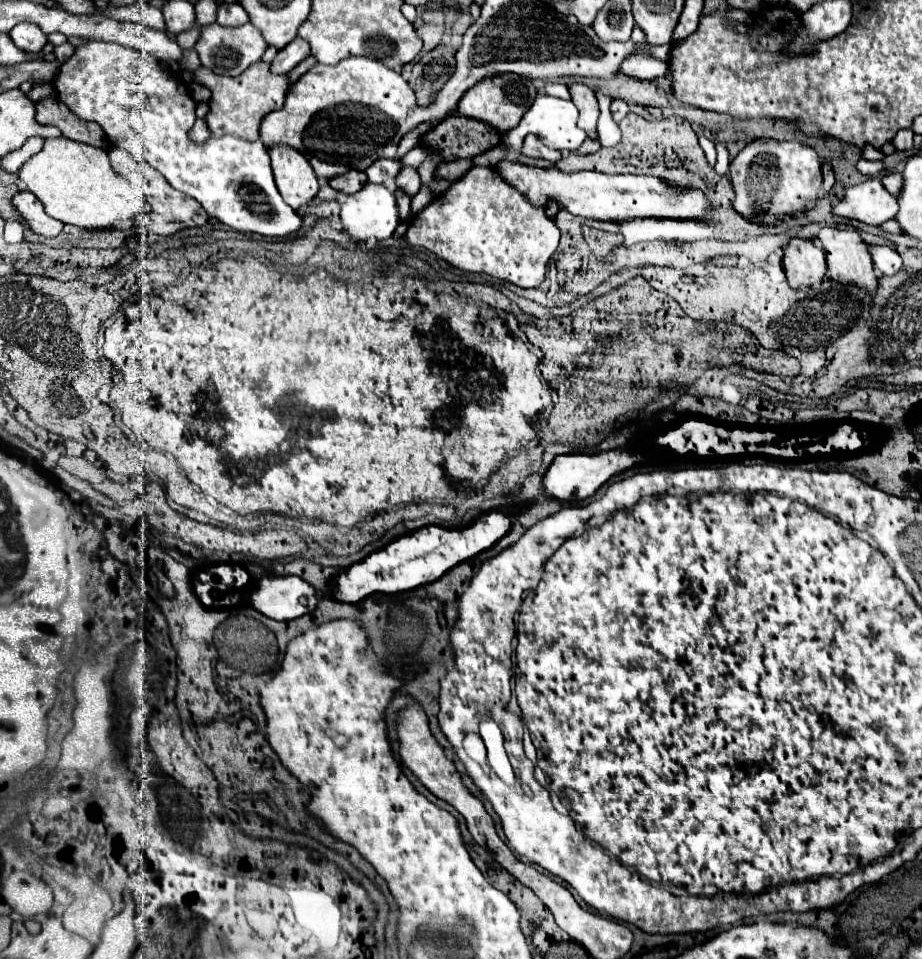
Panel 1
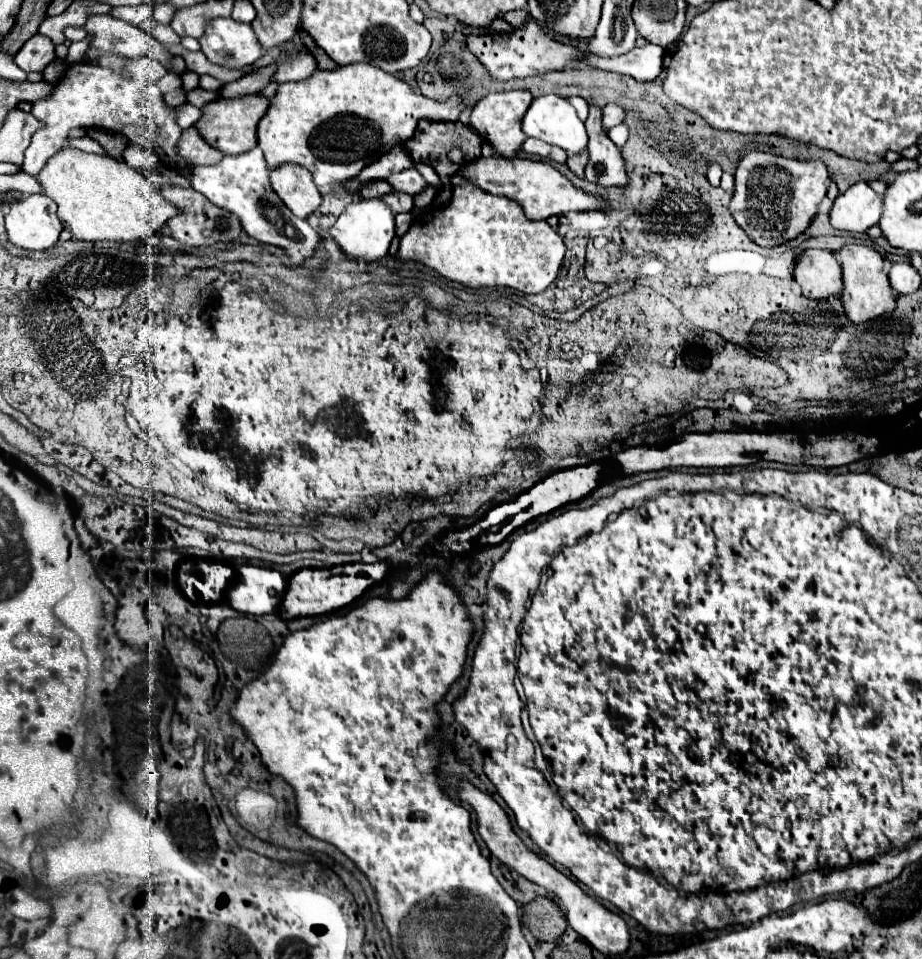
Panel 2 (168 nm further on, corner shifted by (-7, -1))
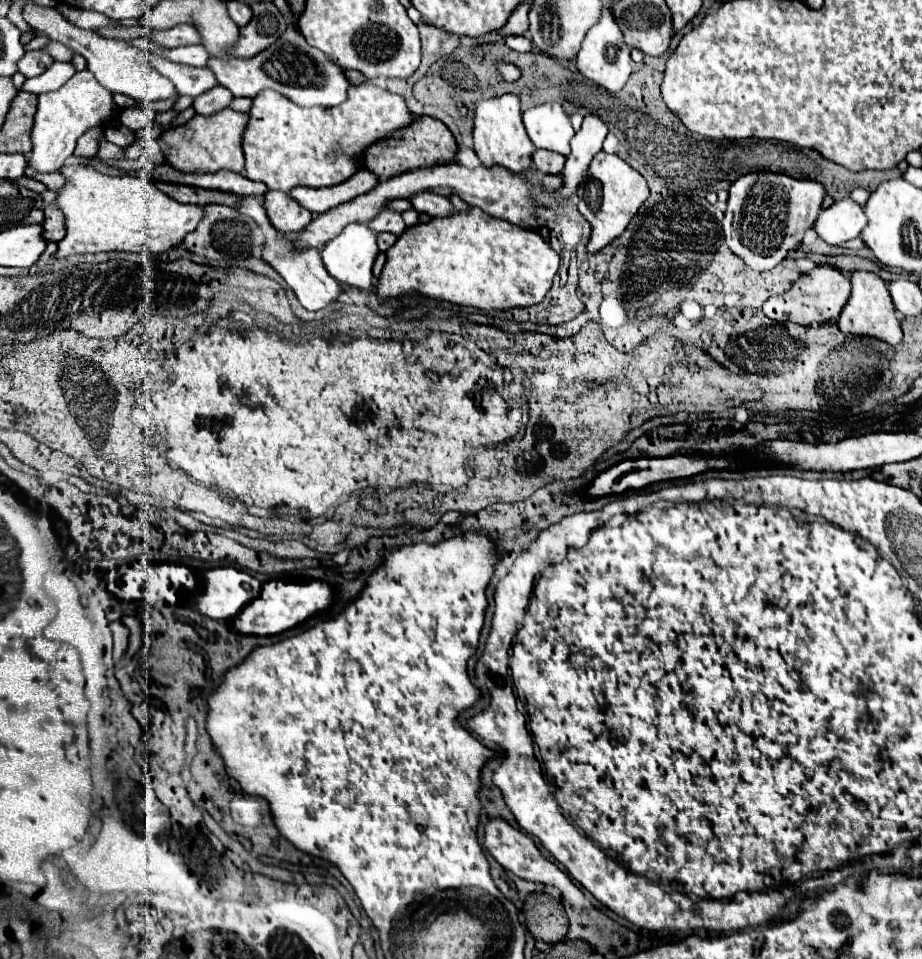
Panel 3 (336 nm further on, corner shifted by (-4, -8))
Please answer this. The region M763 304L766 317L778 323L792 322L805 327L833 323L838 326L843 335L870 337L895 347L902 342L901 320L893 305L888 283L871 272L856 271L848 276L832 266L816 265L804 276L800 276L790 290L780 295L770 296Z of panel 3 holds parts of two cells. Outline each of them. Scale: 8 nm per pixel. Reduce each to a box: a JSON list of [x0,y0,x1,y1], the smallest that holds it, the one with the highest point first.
[[764,265,851,327],[836,271,902,346]]

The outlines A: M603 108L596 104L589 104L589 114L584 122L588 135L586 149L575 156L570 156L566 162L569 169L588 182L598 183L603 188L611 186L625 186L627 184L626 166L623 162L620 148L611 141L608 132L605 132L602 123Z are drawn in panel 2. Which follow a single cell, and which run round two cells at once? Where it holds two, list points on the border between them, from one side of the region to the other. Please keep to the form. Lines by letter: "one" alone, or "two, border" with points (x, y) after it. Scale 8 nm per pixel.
A: two, border (586, 147), (589, 156), (584, 168), (584, 177)

